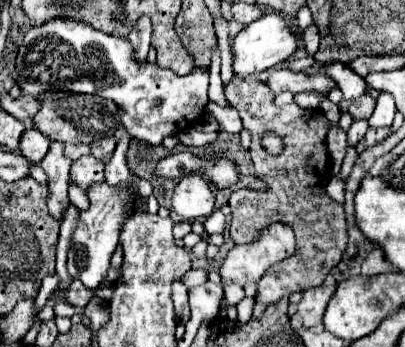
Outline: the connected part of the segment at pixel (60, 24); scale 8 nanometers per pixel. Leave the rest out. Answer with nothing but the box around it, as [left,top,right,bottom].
[16,17,208,145]

